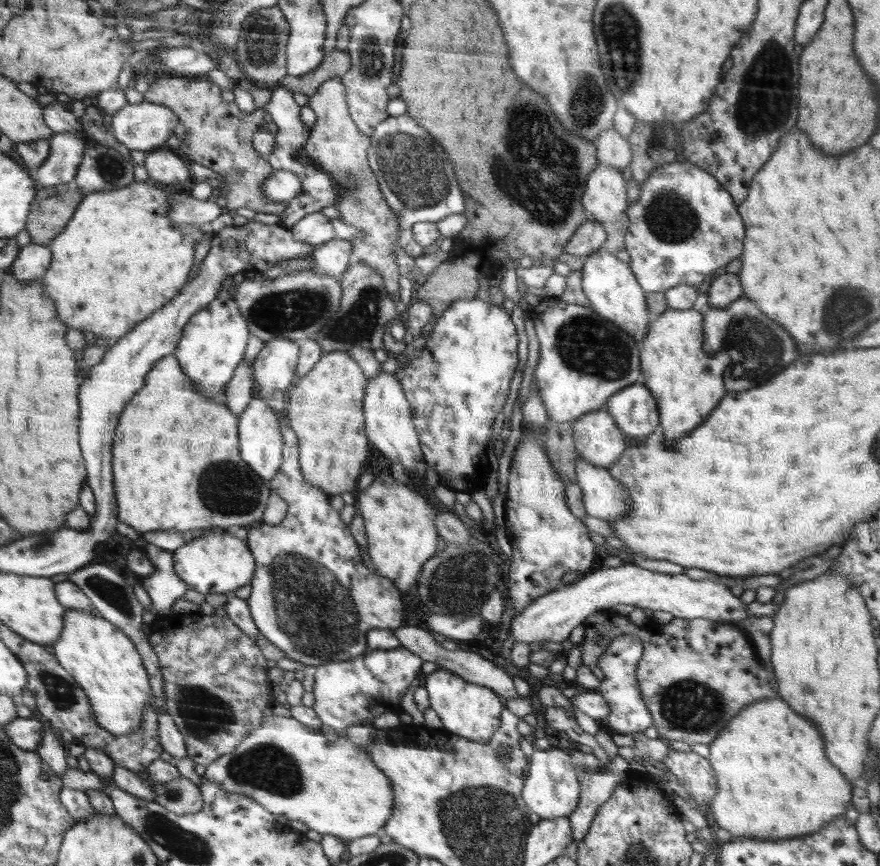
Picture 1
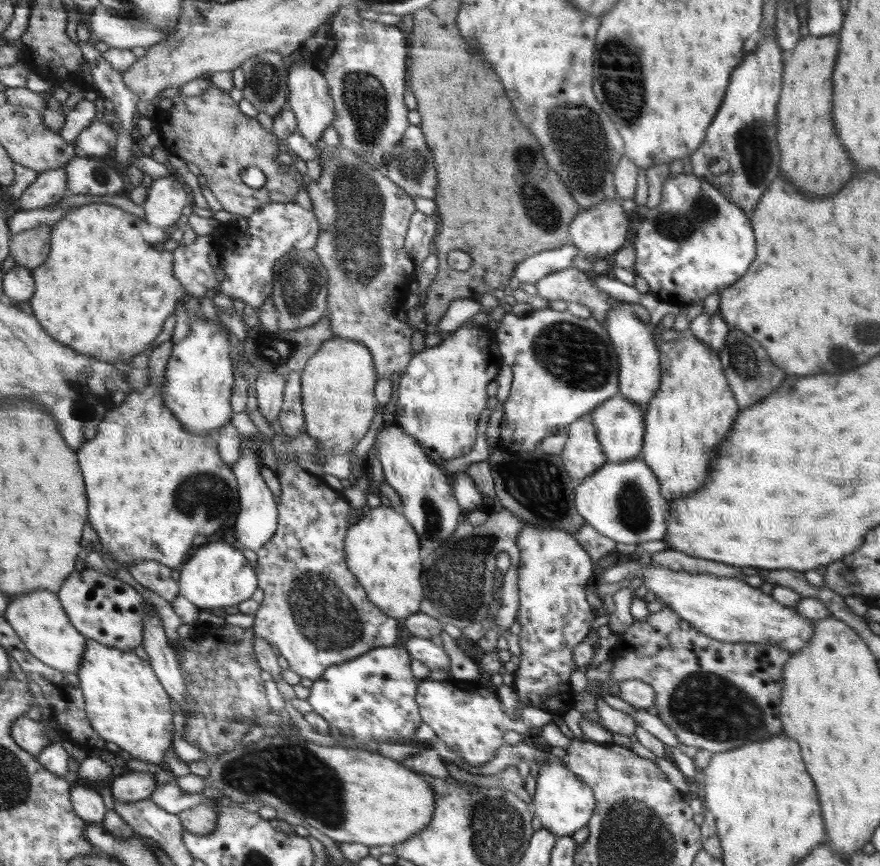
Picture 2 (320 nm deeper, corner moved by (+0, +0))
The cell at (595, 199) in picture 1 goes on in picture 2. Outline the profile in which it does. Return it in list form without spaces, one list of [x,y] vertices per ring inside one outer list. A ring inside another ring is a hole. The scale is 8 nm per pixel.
[[[617,197],[613,200],[606,200],[600,205],[594,206],[592,209],[581,210],[574,217],[572,224],[569,226],[569,241],[577,249],[587,256],[608,256],[616,255],[620,251],[620,246],[626,242],[628,236],[628,218],[624,216],[624,210],[620,206]]]

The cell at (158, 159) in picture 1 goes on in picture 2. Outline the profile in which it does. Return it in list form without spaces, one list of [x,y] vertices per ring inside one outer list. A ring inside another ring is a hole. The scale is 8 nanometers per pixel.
[[[174,176],[154,179],[148,188],[146,200],[140,204],[146,216],[146,242],[161,243],[164,228],[172,226],[182,216],[186,206],[186,192]]]

